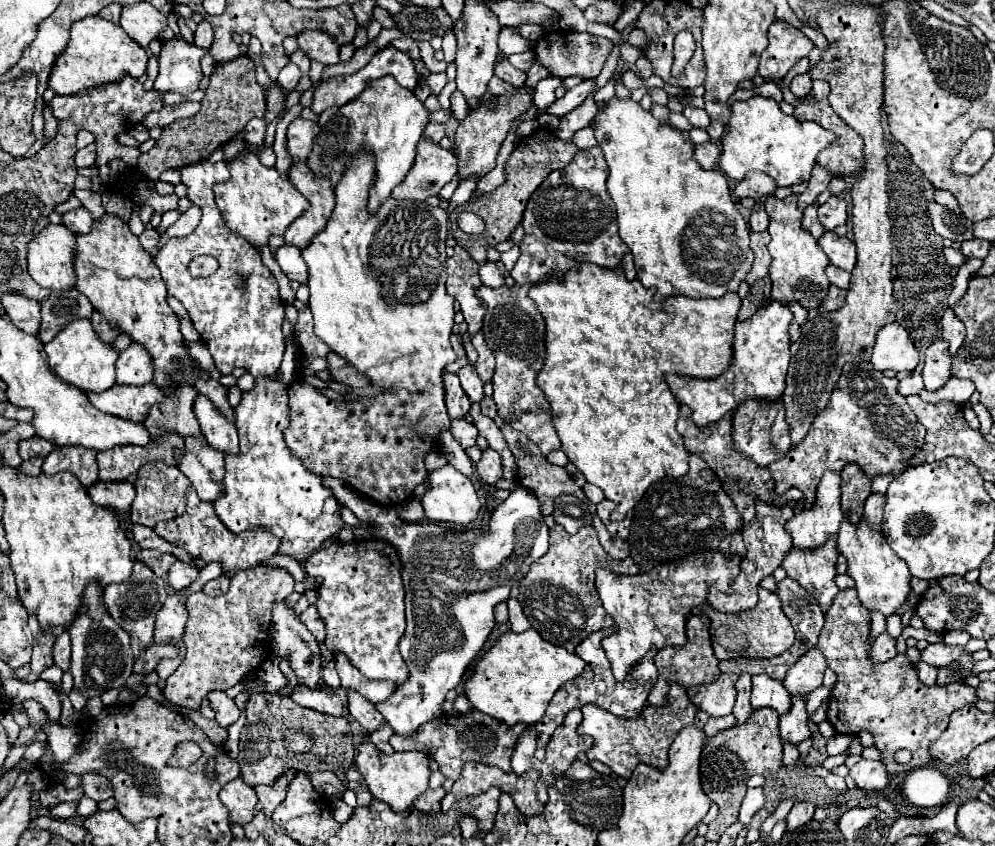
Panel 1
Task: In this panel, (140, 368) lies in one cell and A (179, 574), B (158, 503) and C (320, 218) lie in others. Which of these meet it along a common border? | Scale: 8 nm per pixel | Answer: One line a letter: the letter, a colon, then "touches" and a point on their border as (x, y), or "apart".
A: apart
B: apart
C: apart

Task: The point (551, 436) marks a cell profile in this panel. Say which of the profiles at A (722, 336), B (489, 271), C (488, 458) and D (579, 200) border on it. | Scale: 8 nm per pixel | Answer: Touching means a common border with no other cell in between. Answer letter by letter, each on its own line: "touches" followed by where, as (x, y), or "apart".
A: touches (541, 367)
B: touches (492, 287)
C: apart
D: touches (524, 284)

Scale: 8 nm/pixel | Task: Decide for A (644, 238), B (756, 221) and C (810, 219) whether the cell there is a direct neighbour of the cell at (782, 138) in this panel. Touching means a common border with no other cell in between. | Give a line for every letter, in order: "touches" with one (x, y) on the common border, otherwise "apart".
A: touches (723, 173)
B: apart
C: apart

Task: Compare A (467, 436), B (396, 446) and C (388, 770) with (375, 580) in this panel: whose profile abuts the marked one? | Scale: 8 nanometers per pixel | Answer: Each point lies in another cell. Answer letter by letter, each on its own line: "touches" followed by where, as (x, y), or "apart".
A: apart
B: apart
C: apart

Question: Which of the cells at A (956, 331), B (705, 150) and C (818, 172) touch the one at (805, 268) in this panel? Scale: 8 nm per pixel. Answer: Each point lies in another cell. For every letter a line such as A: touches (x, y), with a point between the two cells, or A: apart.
A: apart
B: apart
C: touches (797, 204)

